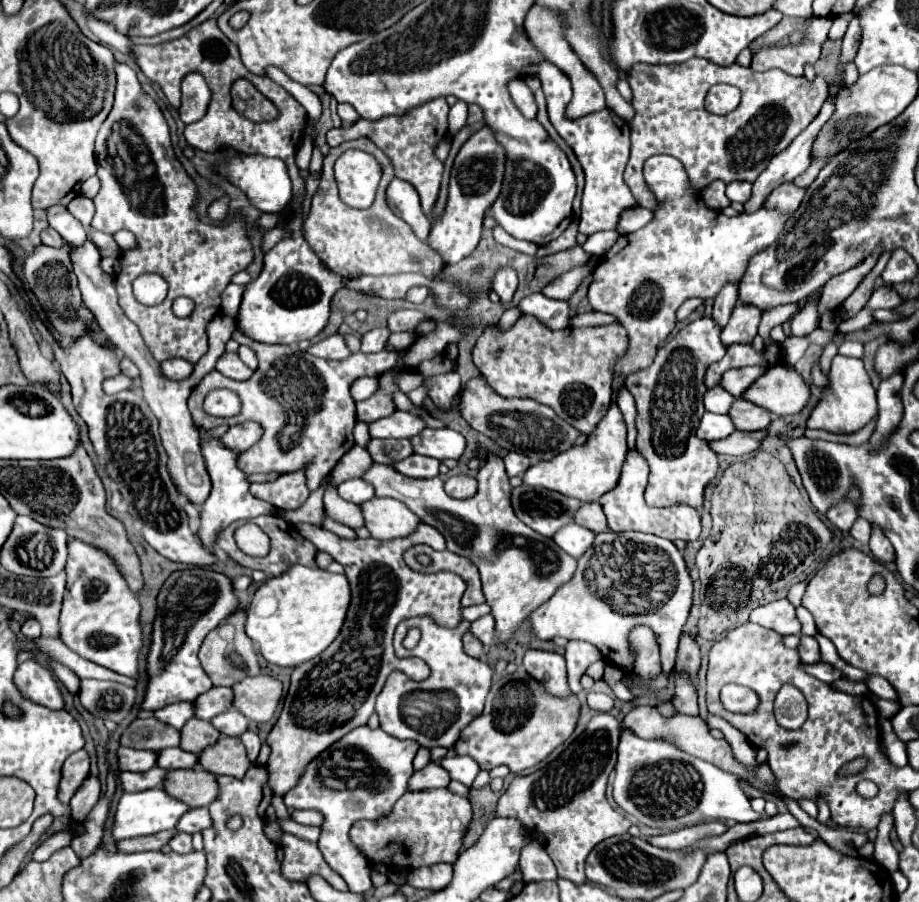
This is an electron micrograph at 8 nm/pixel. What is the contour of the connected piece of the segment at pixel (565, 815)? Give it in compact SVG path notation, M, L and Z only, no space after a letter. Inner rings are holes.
M598 712L590 720L586 732L554 762L530 776L516 776L498 802L496 816L516 818L532 832L546 834L546 850L558 870L558 876L574 884L586 882L584 862L590 850L610 836L626 834L632 826L632 822L616 812L606 800L606 782L616 766L620 728L620 722L612 714Z

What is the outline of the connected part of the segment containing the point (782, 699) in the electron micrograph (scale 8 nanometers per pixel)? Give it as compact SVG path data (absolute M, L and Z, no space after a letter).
M784 686L776 696L774 714L776 714L778 724L784 726L784 728L802 726L804 720L806 720L806 700L804 700L804 696L796 688Z

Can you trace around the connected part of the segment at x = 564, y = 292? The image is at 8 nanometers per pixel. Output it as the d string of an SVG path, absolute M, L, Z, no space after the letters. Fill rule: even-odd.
M590 258L586 264L574 268L574 270L568 270L564 272L562 276L558 276L556 280L552 280L542 292L548 296L548 298L560 298L560 300L568 300L576 290L578 286L582 284L584 278L588 278L592 272L594 272L596 264L594 264L594 258Z

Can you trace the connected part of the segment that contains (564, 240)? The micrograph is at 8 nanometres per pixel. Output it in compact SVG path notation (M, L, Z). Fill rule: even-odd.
M574 220L574 222L570 222L570 226L560 234L560 238L556 238L554 242L550 242L548 246L538 248L536 258L544 258L544 256L550 256L550 254L556 254L556 252L574 248L574 246L576 246L576 234L578 234L578 222Z

